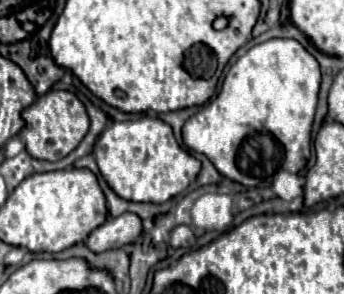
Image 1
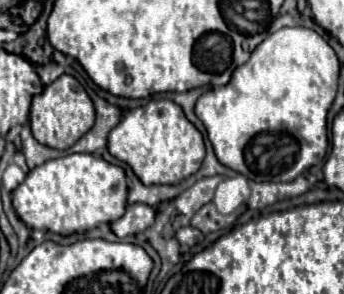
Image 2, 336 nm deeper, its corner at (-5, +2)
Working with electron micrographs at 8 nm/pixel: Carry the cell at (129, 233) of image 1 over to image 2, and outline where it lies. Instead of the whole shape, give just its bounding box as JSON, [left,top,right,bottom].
[111,204,155,238]

